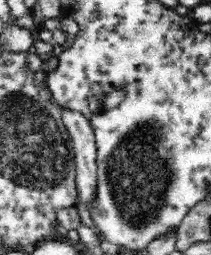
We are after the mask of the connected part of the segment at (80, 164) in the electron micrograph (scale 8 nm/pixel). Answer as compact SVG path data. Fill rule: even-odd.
M62 108L62 120L69 132L75 154L76 189L83 204L91 204L97 192L96 142L89 120L83 114Z

